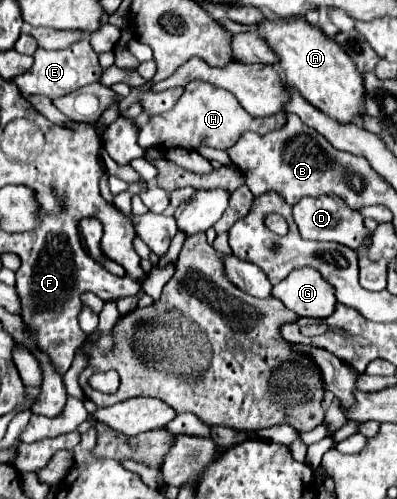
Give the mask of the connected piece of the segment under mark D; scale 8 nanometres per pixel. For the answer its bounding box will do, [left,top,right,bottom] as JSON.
[292,196,366,250]

